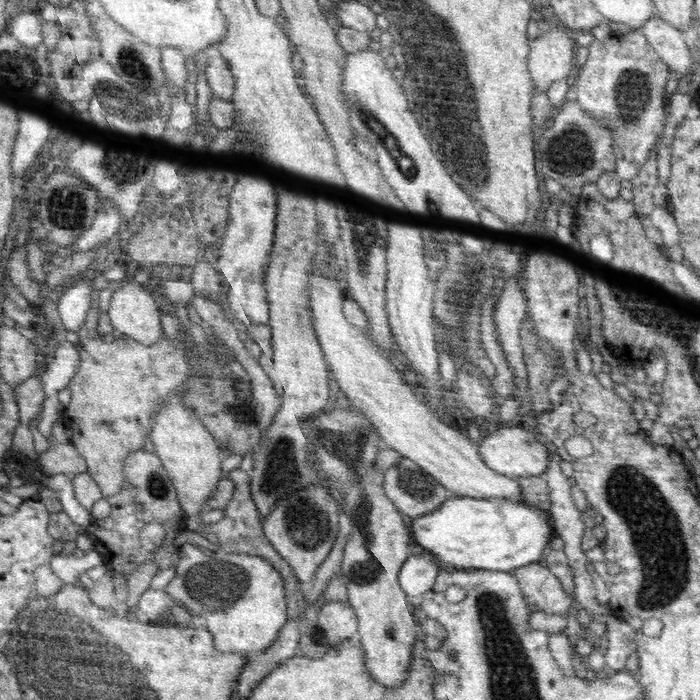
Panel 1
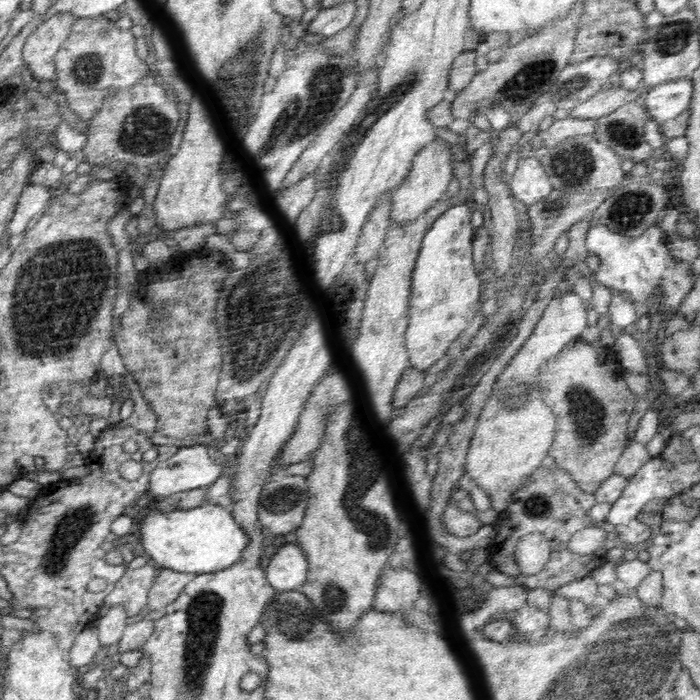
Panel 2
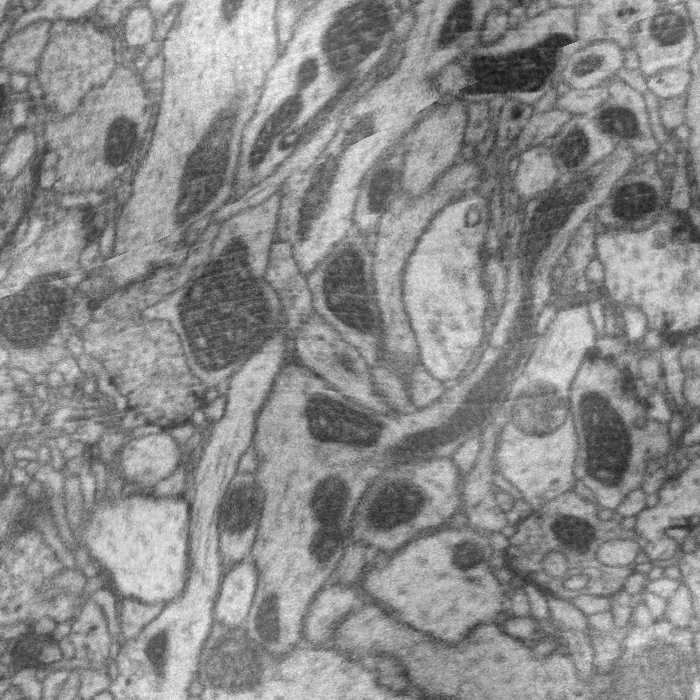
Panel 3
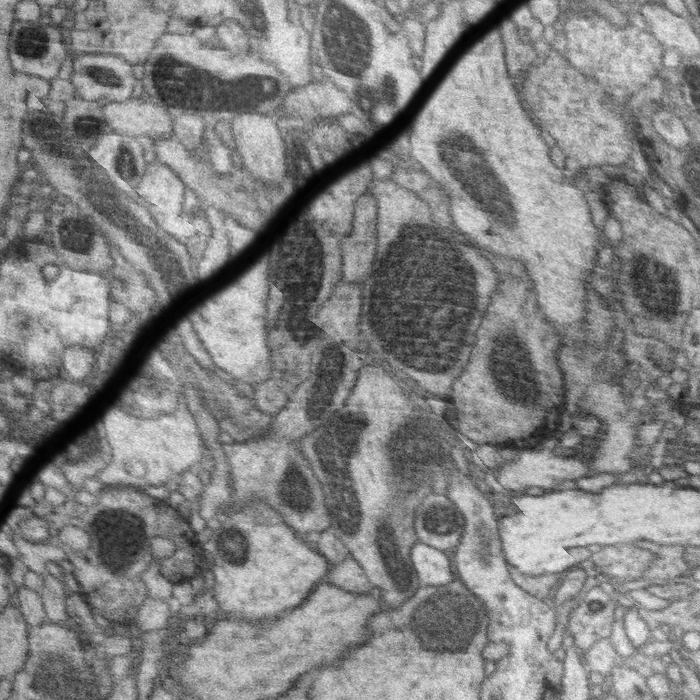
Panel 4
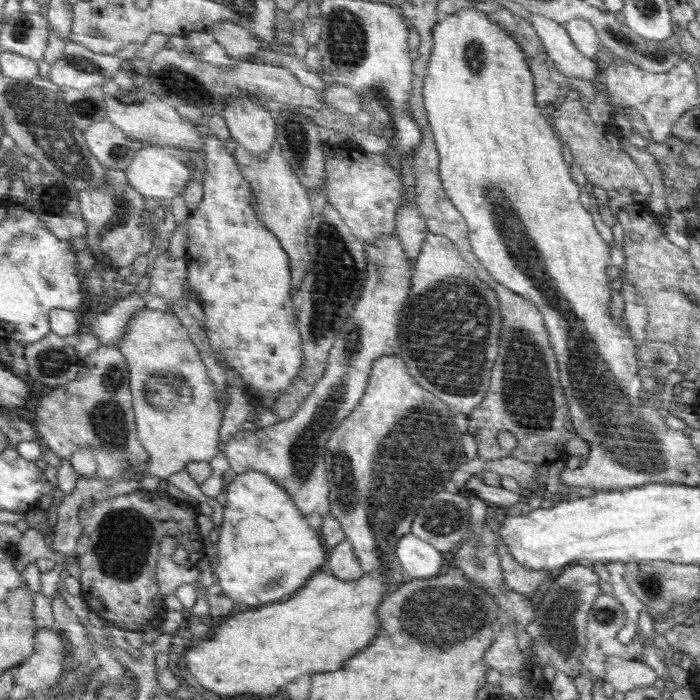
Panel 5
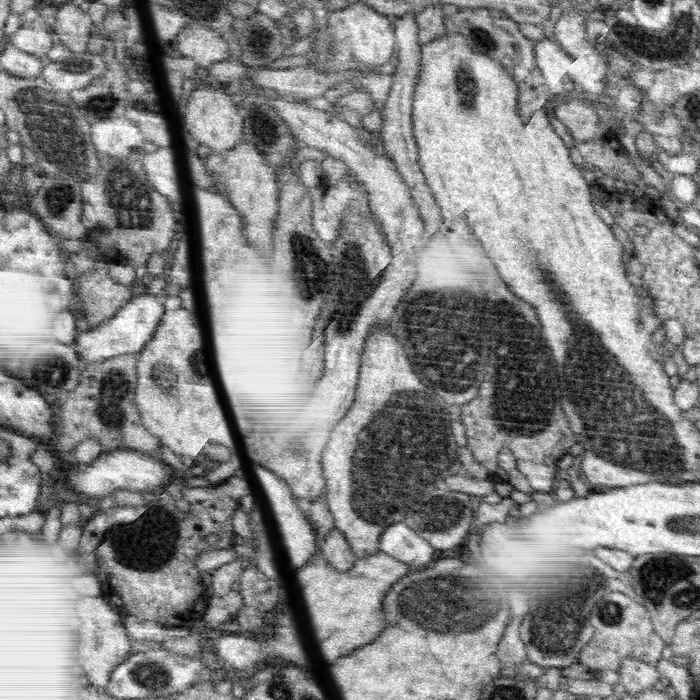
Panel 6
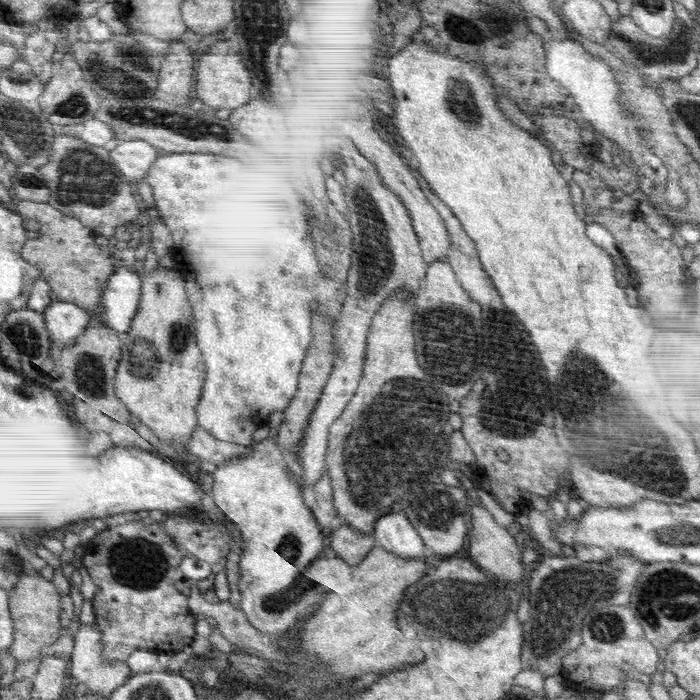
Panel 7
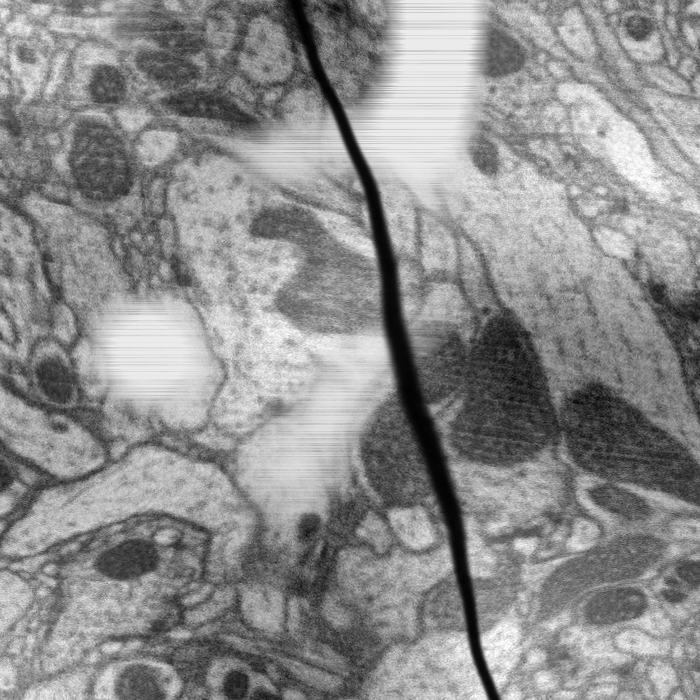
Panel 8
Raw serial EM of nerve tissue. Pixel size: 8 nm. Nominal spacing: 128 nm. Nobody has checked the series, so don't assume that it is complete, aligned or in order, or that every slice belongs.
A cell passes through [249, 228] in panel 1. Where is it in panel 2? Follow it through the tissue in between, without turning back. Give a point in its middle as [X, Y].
[444, 296]

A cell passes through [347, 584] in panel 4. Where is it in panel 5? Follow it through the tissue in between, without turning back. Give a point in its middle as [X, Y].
[344, 562]

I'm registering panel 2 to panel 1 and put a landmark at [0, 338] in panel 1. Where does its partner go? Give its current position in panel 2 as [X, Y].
[698, 336]

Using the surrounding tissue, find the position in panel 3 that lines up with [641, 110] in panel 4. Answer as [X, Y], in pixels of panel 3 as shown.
[44, 134]

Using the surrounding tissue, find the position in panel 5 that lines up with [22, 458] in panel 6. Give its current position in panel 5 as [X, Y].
[21, 452]

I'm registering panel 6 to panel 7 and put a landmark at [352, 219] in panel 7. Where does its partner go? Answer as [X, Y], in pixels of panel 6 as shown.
[331, 243]

